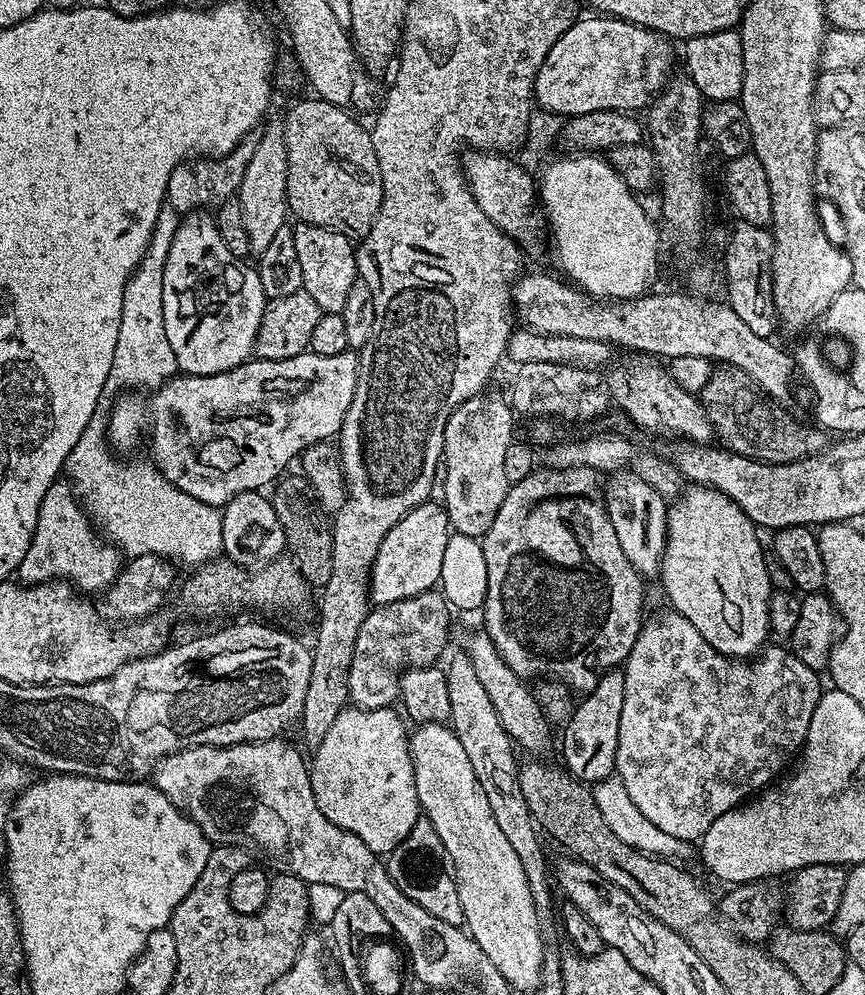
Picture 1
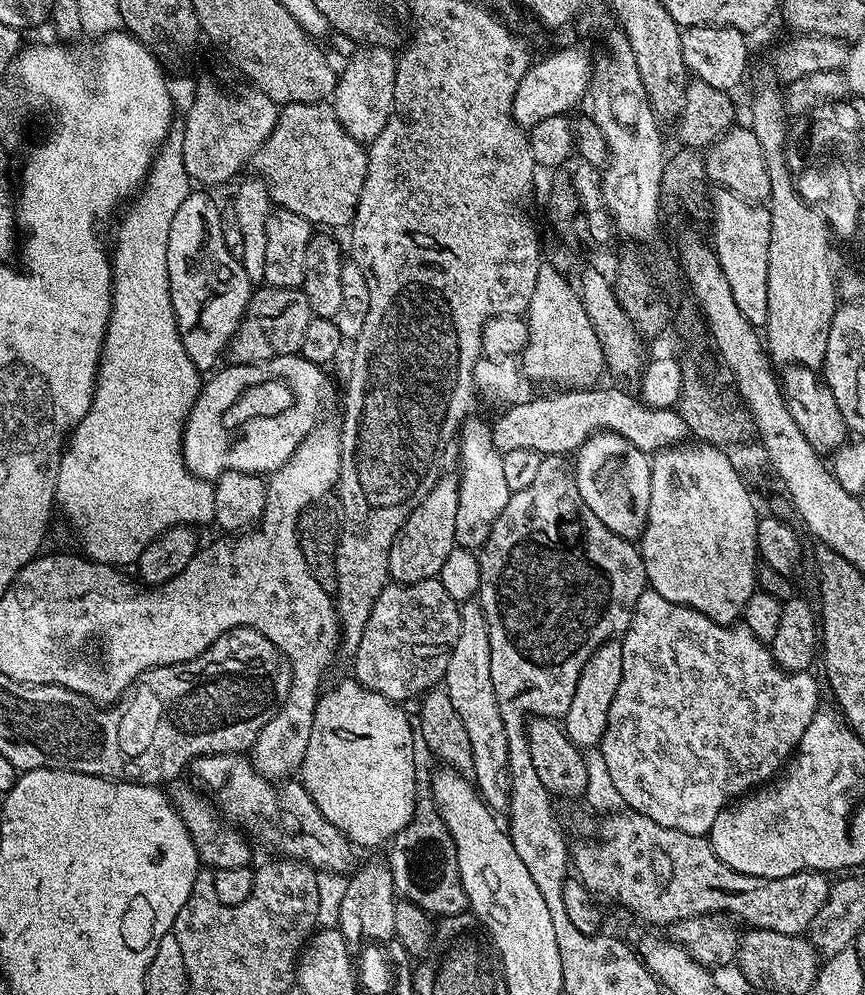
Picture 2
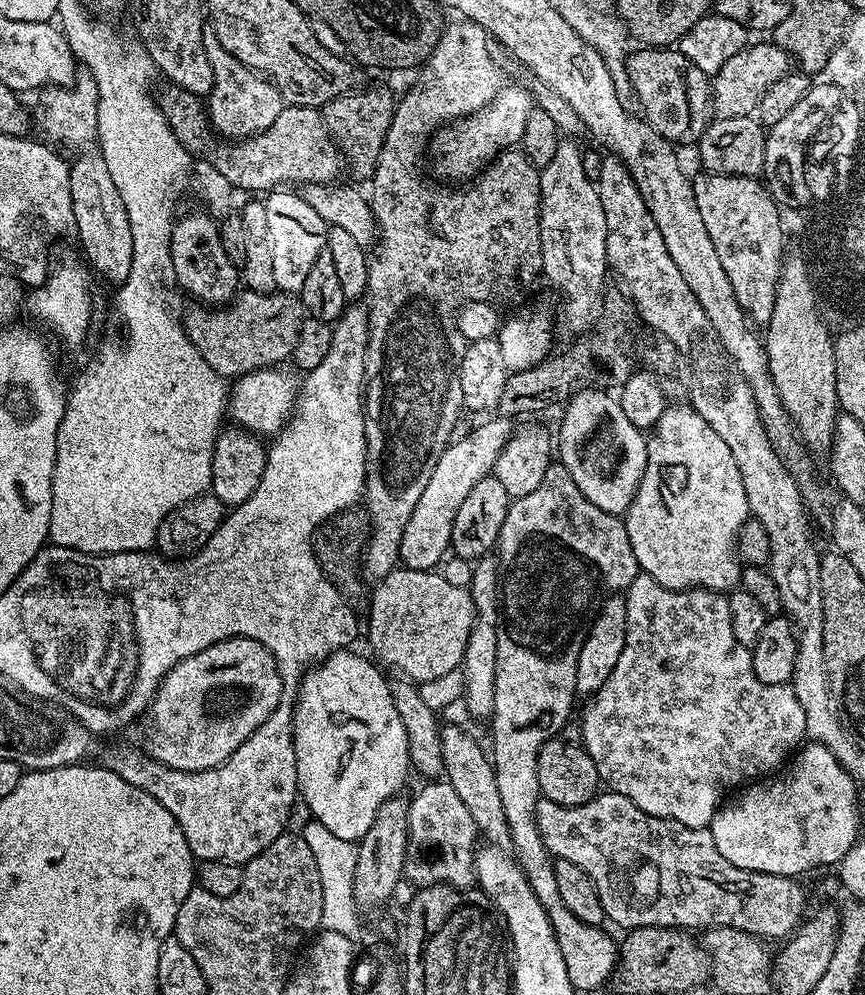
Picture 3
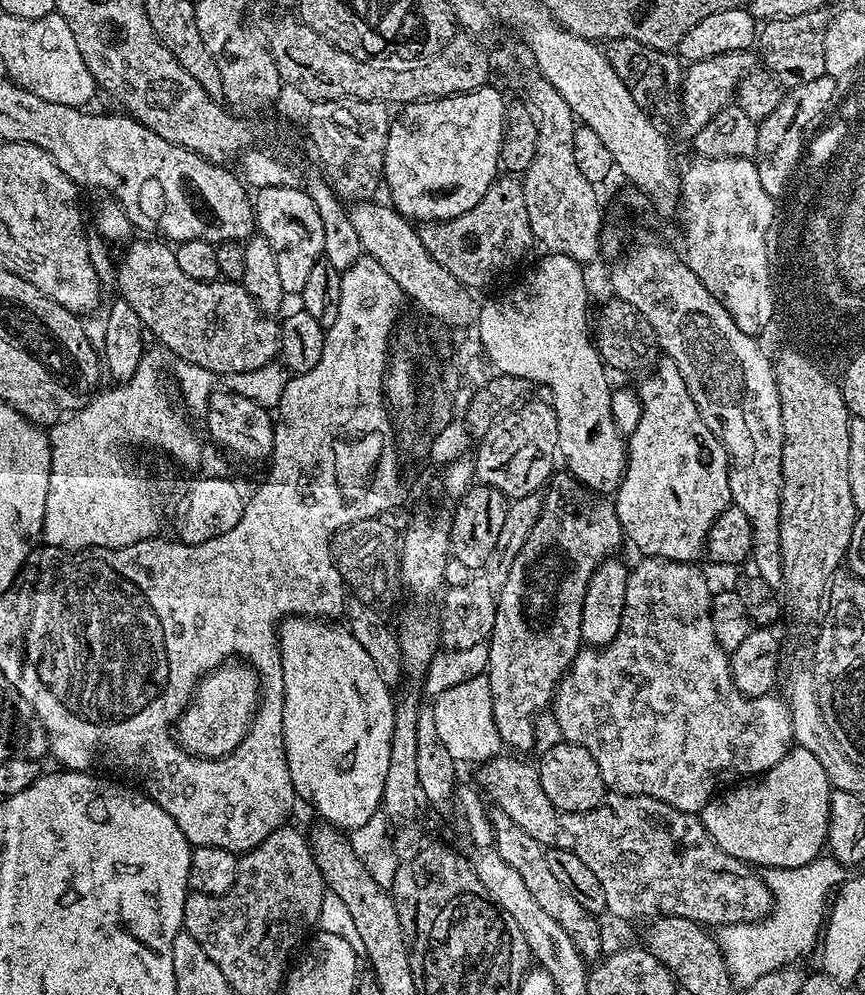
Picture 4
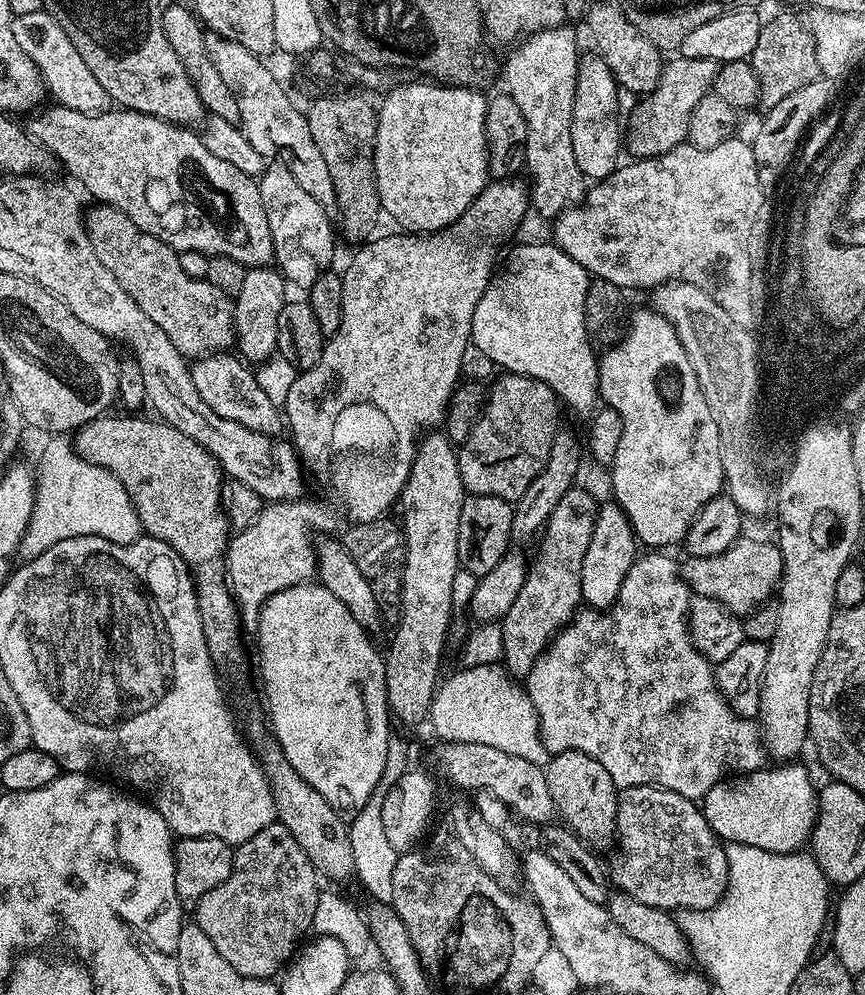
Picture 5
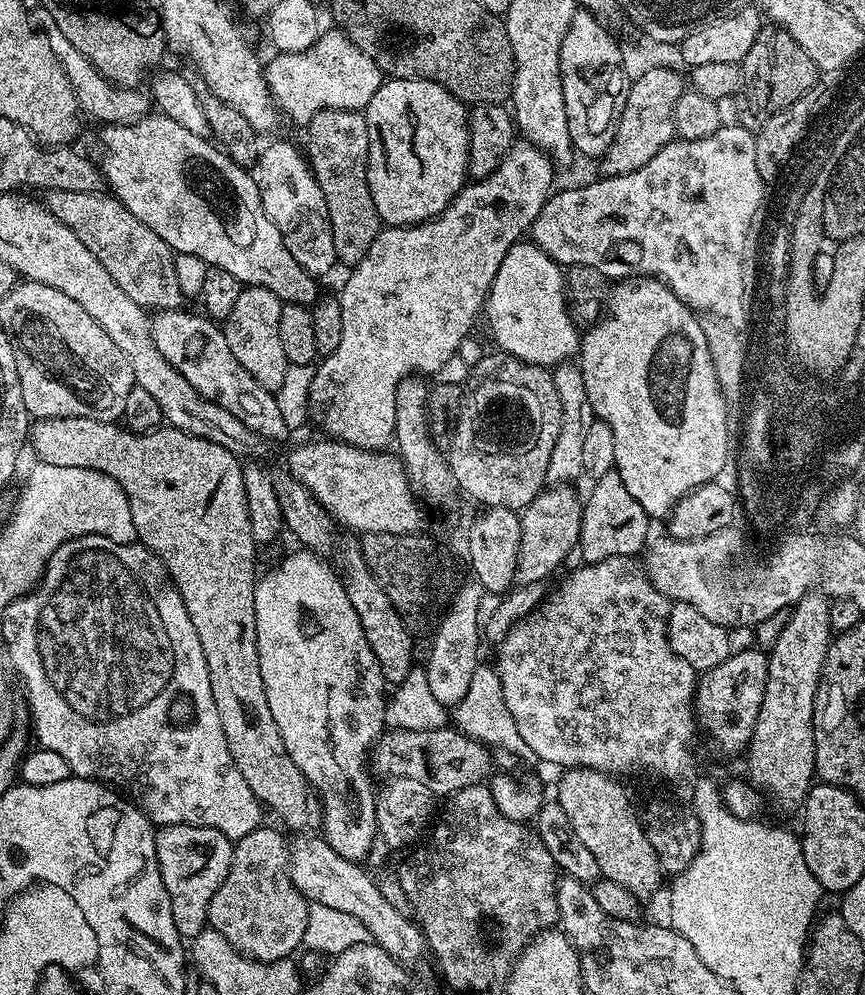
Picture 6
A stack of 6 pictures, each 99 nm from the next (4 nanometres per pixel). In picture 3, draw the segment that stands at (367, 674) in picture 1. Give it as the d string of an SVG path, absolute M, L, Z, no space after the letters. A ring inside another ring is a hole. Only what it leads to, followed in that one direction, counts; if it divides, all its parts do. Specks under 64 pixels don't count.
M403 566L395 567L373 588L376 589L373 592L371 589L370 603L367 605L369 608L366 636L368 632L368 644L373 652L371 655L385 669L393 668L403 679L417 686L425 686L424 684L430 683L431 680L440 680L443 676L450 675L455 668L457 671L463 665L466 642L476 621L472 593L467 588L450 586L450 582L446 582L446 578L439 571L423 572Z

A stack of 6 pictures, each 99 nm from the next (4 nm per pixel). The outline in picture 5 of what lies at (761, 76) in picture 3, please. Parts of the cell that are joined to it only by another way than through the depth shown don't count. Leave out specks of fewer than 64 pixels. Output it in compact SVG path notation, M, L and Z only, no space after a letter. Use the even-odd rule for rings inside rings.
M677 55L664 65L658 86L650 93L641 95L636 109L626 120L626 152L629 157L650 160L685 143L688 138L690 114L703 96L712 91L712 84L720 72L720 65L710 58L686 58Z

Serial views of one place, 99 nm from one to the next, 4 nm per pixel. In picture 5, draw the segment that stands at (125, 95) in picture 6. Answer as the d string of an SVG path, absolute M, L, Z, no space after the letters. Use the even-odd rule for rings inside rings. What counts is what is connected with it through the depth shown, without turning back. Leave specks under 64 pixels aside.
M41 10L21 16L13 15L12 29L14 38L18 38L18 46L22 46L22 50L30 58L30 62L34 62L34 66L40 71L47 95L51 99L53 96L56 99L53 101L59 107L82 110L82 114L91 116L109 111L110 101L106 90L102 90L98 78L94 78L94 74L90 74L86 62L82 62L82 54L78 54L78 50L74 50L74 42L70 42L70 38L66 38L66 30L62 30L62 26L58 26L58 22L51 14Z

